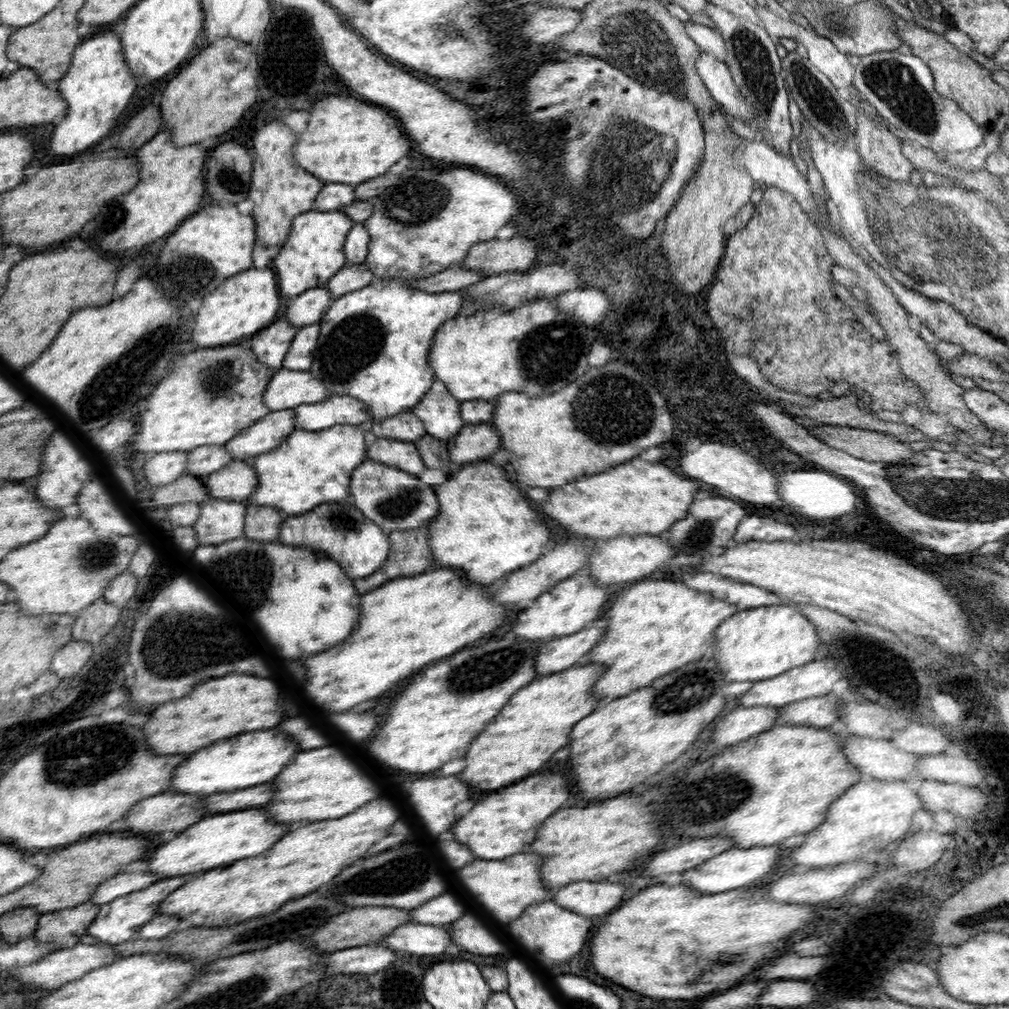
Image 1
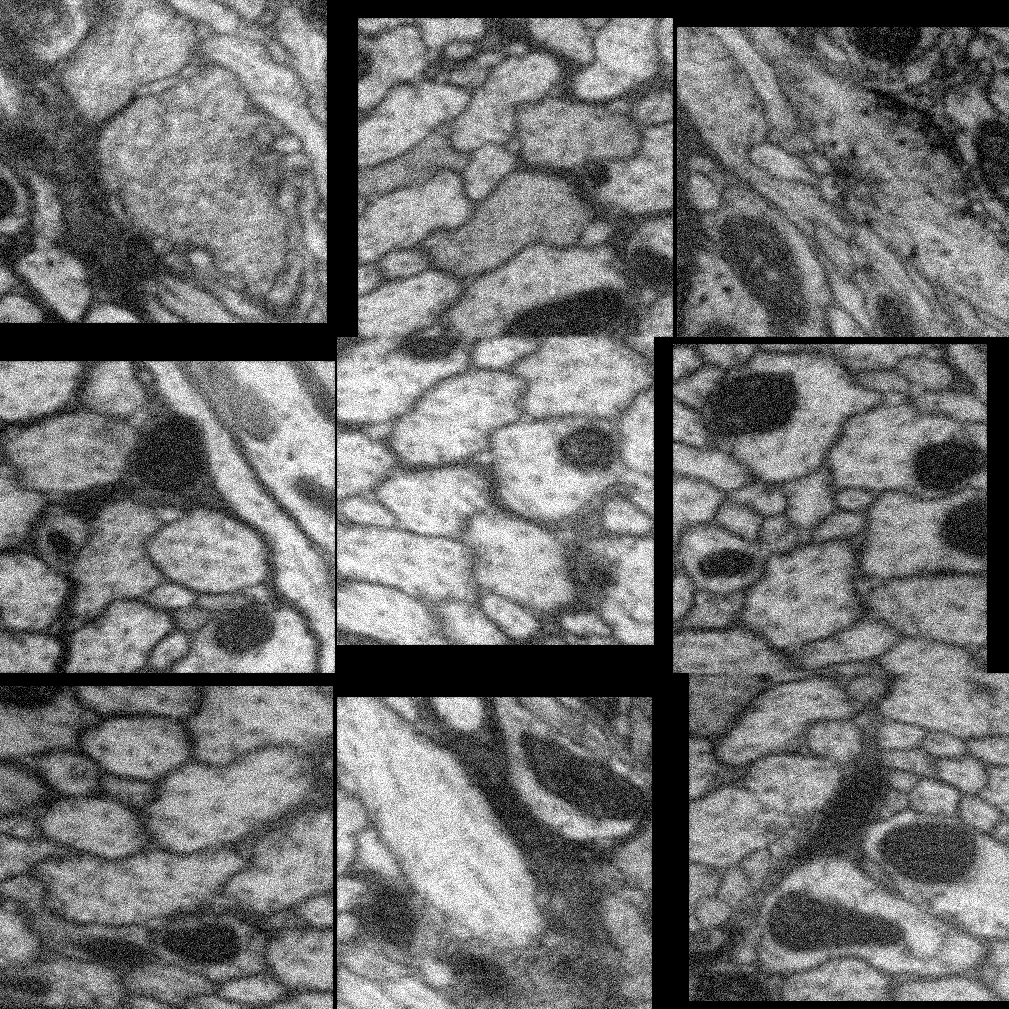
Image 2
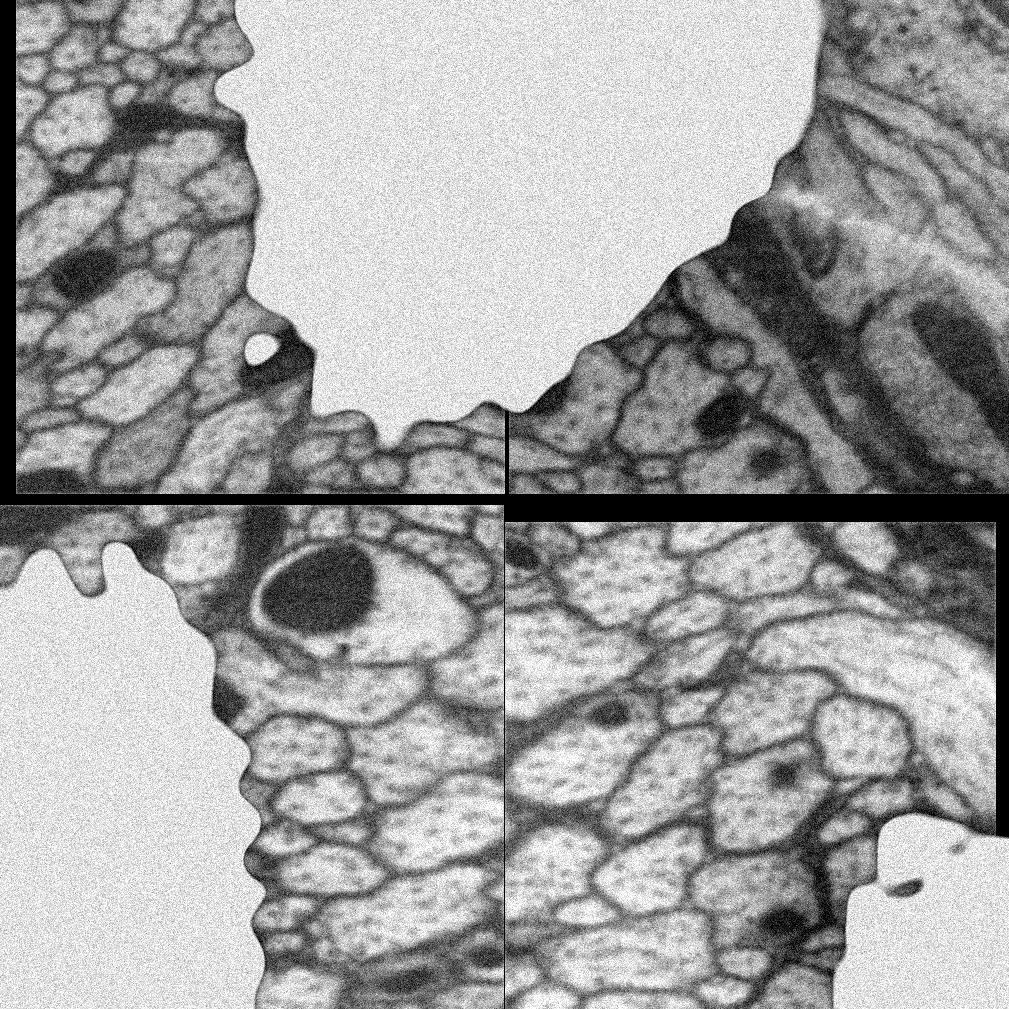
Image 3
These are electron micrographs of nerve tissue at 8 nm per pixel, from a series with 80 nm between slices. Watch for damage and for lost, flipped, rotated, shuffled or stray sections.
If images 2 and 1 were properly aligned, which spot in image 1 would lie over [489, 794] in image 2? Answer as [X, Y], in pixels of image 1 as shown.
[895, 544]

